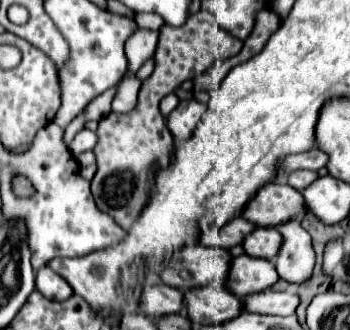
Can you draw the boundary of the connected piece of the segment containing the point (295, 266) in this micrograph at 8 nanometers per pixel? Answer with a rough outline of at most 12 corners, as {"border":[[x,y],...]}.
{"border":[[301,218],[275,228],[283,236],[275,258],[291,284],[309,280],[315,252]]}

